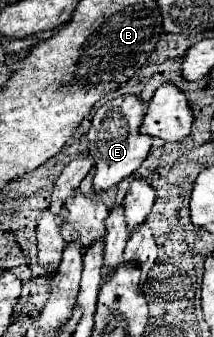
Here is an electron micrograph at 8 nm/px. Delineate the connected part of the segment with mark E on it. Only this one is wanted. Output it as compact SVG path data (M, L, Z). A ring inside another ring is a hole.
M121 95L113 101L107 101L103 107L99 107L93 115L91 129L87 133L89 139L89 153L95 159L95 177L93 177L93 189L97 193L103 193L115 185L119 185L123 179L131 177L151 149L151 137L139 133L141 119L145 115L143 111L145 103L135 95Z

